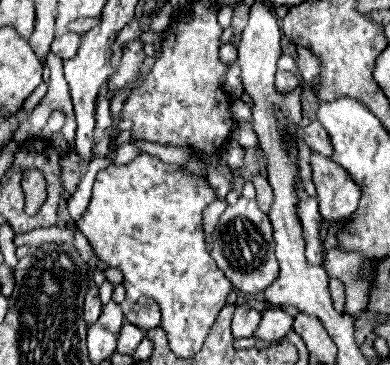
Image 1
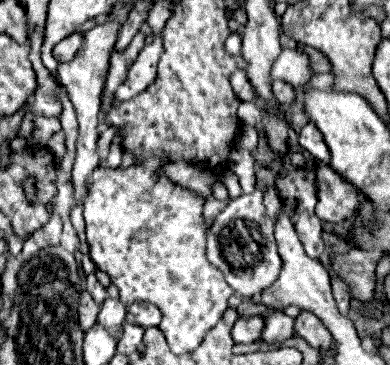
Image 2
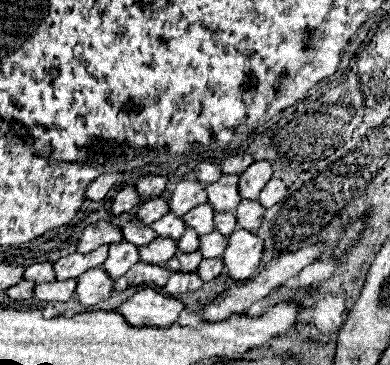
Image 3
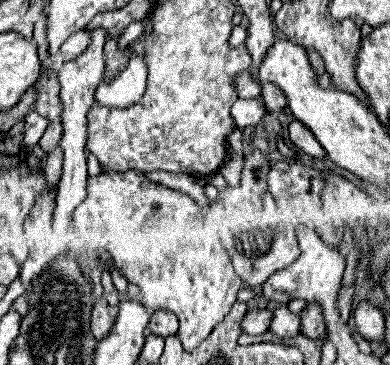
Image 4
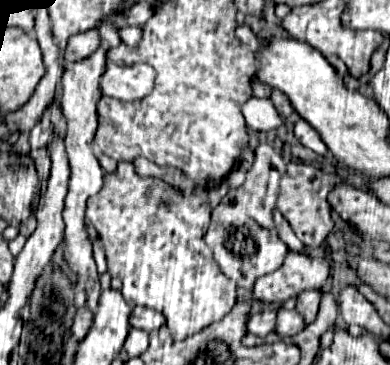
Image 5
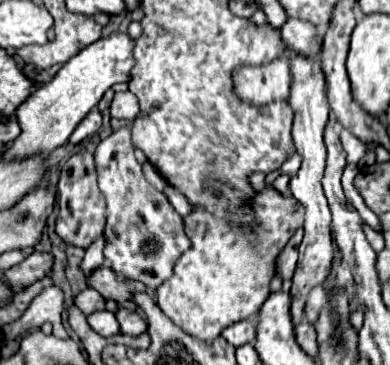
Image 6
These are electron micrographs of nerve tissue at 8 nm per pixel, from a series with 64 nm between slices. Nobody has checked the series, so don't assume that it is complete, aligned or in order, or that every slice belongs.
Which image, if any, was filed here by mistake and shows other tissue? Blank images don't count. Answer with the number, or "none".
3

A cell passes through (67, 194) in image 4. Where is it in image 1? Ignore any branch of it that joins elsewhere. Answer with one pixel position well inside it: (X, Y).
(92, 67)

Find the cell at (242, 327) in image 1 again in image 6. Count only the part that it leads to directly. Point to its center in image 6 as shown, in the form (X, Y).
(129, 323)

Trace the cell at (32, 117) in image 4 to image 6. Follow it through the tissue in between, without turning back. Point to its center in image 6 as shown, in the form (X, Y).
(354, 149)

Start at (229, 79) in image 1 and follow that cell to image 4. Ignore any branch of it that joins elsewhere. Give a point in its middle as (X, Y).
(247, 87)

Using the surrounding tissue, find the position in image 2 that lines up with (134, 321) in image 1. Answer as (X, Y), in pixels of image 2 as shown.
(132, 319)

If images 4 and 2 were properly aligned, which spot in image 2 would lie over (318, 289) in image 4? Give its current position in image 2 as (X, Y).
(309, 290)

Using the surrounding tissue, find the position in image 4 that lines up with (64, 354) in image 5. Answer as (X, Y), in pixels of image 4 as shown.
(74, 355)

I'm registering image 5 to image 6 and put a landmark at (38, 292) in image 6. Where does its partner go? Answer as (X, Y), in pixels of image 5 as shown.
(357, 289)

